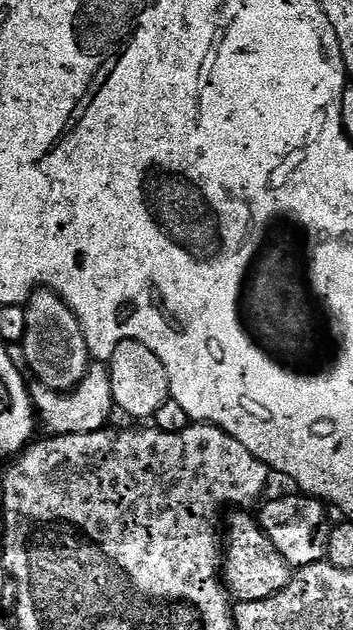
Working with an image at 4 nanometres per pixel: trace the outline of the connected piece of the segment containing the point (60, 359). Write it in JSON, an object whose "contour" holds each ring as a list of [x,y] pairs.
{"contour":[[[45,288],[35,289],[24,307],[26,315],[20,349],[24,366],[26,361],[25,369],[34,373],[33,381],[39,386],[47,386],[58,393],[73,391],[90,367],[86,341],[77,318],[54,291]]]}

